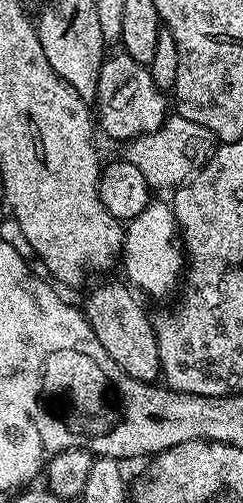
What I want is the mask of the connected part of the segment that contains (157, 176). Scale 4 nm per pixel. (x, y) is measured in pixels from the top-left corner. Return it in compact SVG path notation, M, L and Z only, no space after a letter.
M173 113L162 127L128 140L124 147L123 158L147 177L150 188L176 189L189 182L205 166L215 150L215 137L203 129L203 125L195 125L195 121L187 121L187 117Z

